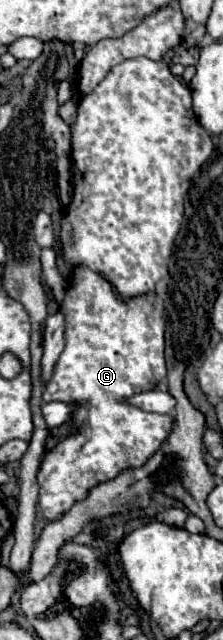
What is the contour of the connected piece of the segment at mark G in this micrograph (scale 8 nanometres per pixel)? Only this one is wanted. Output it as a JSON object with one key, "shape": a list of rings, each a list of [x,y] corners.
{"shape":[[[77,266],[73,270],[69,288],[63,300],[63,314],[67,320],[65,328],[65,350],[61,352],[51,380],[45,384],[43,400],[63,400],[63,402],[79,402],[79,410],[73,412],[73,424],[77,426],[77,434],[59,442],[53,450],[47,452],[43,464],[37,474],[39,482],[39,508],[47,520],[57,520],[71,506],[89,496],[89,490],[113,480],[125,468],[141,468],[147,458],[151,458],[159,446],[165,442],[173,428],[173,416],[143,412],[139,408],[131,408],[121,402],[123,396],[131,396],[137,392],[147,392],[157,386],[157,382],[165,376],[167,366],[163,358],[165,348],[165,306],[163,300],[155,294],[135,296],[131,300],[121,300],[115,296],[113,286],[101,278],[97,272]]]}

